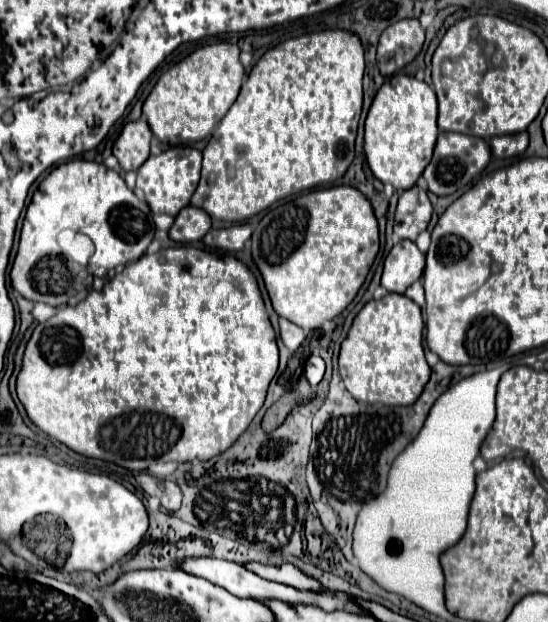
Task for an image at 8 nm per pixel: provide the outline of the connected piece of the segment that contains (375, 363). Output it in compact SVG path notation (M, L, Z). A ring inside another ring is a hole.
M387 294L381 300L371 300L363 306L363 310L355 316L353 326L347 334L347 338L341 344L341 354L339 354L339 372L345 388L357 402L367 402L375 404L381 402L385 406L409 406L413 404L431 374L431 368L425 360L423 352L423 318L421 318L421 308L409 300L403 294Z

